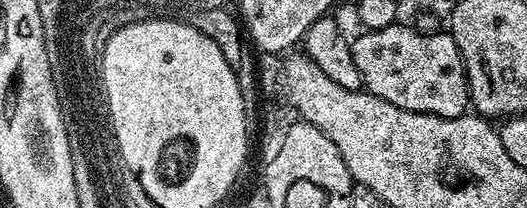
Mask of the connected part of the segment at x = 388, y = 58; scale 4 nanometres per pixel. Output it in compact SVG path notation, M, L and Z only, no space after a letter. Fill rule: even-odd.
M397 24L381 30L364 30L351 39L354 64L367 93L377 94L382 100L403 110L419 114L433 114L439 118L459 118L469 109L468 80L464 77L464 61L451 33L423 34L411 25Z

